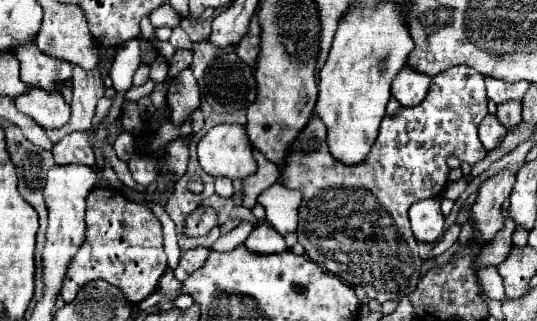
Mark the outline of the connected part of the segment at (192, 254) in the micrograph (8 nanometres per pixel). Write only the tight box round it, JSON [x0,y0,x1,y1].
[175,248,207,282]

